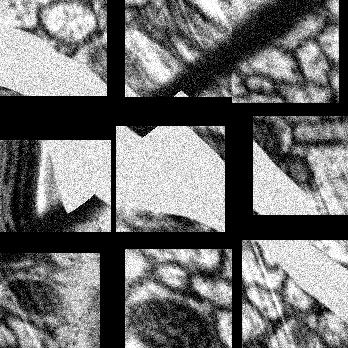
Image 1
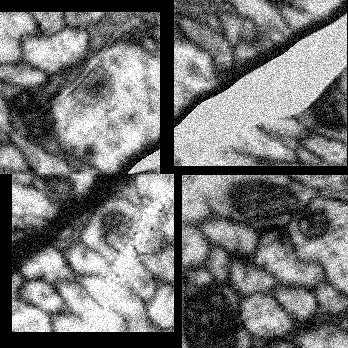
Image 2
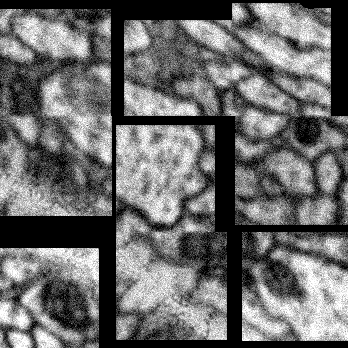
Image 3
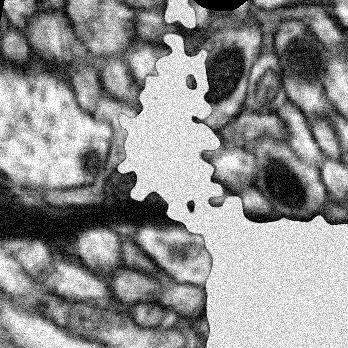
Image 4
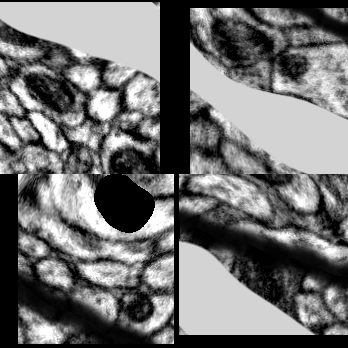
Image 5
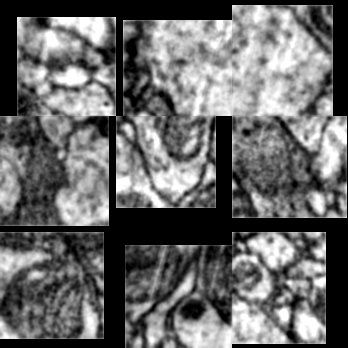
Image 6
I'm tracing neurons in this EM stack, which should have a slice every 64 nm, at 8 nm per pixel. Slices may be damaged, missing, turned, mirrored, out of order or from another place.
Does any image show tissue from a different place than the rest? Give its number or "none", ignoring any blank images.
6

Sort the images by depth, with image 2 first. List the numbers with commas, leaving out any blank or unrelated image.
2, 3, 1, 5, 4

